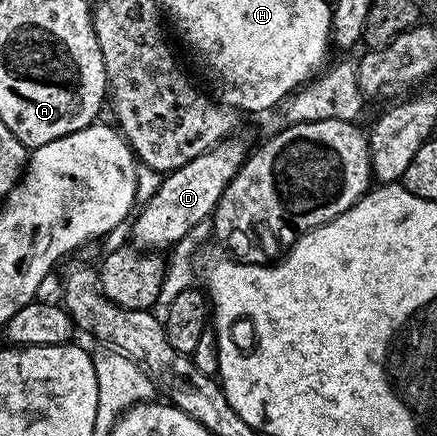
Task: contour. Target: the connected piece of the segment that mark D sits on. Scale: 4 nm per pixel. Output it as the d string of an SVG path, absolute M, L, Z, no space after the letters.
M226 139L218 145L212 145L203 155L195 155L191 163L183 163L183 167L175 172L162 176L159 189L149 201L140 206L139 212L132 218L131 241L134 246L150 245L153 251L168 250L179 239L183 239L183 235L187 235L195 223L203 223L212 218L223 191L231 179L235 179L247 156L244 143L233 140Z

